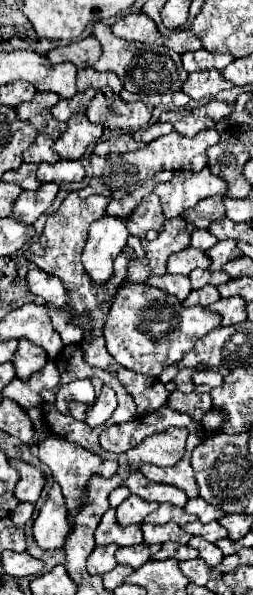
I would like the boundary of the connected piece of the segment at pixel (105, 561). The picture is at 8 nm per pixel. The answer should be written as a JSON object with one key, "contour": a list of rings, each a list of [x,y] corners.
{"contour":[[[96,545],[96,549],[88,557],[88,571],[90,575],[104,575],[114,569],[116,565],[116,553],[118,545]]]}

